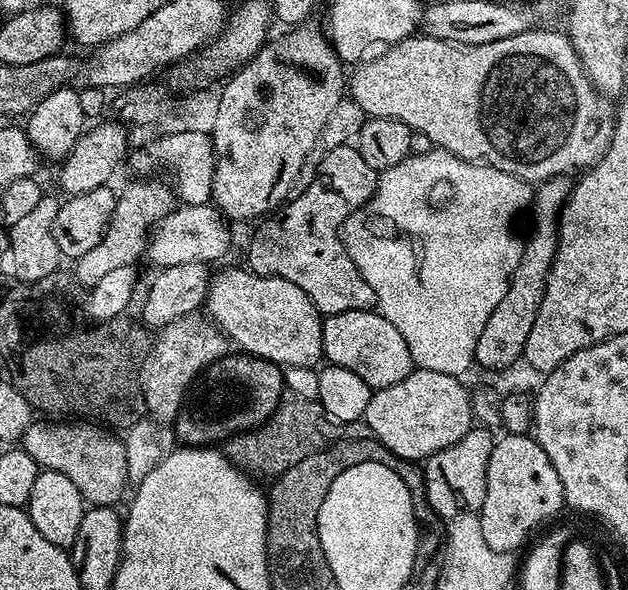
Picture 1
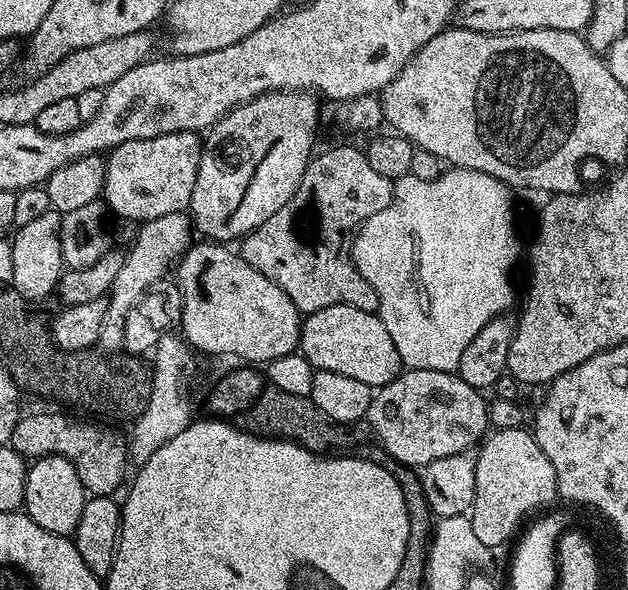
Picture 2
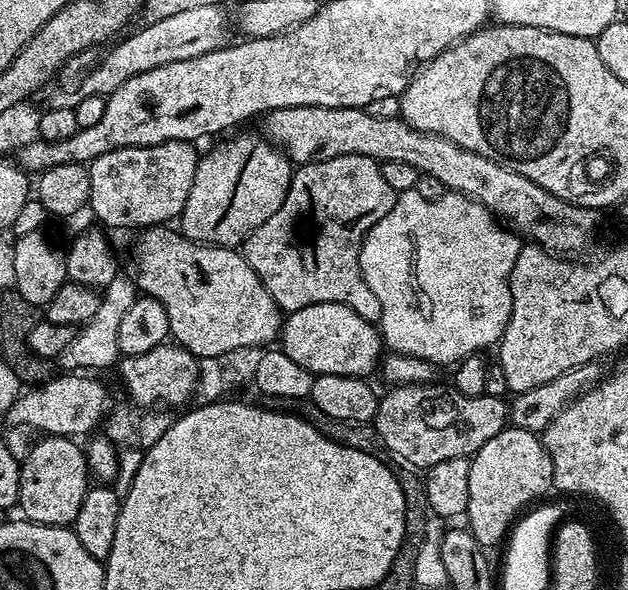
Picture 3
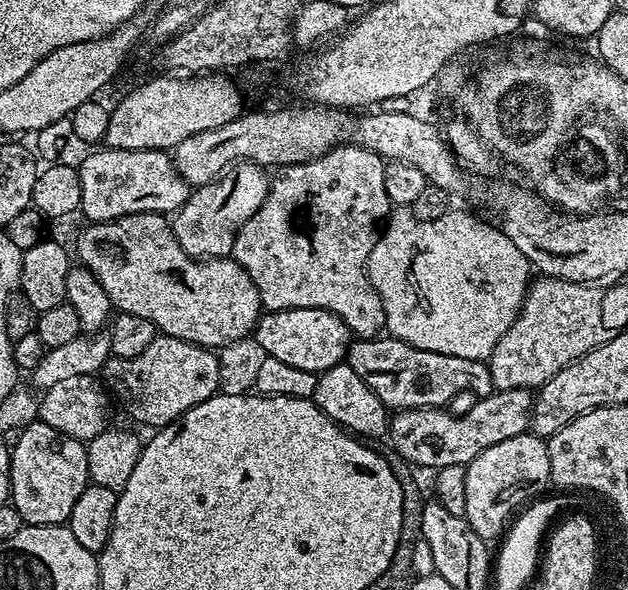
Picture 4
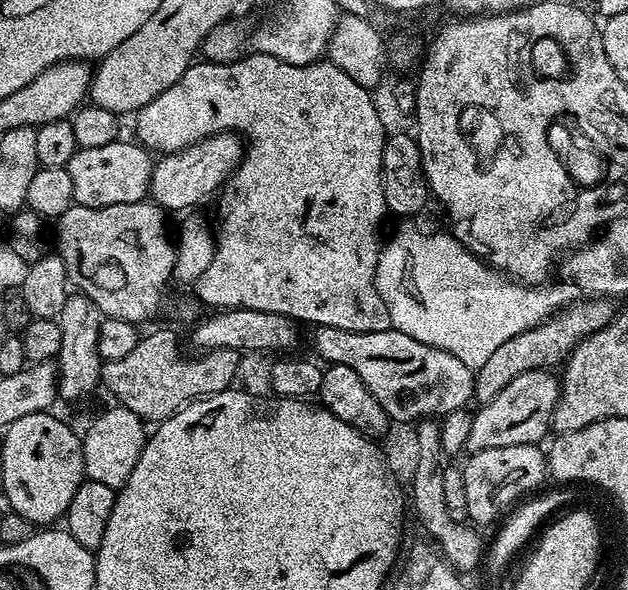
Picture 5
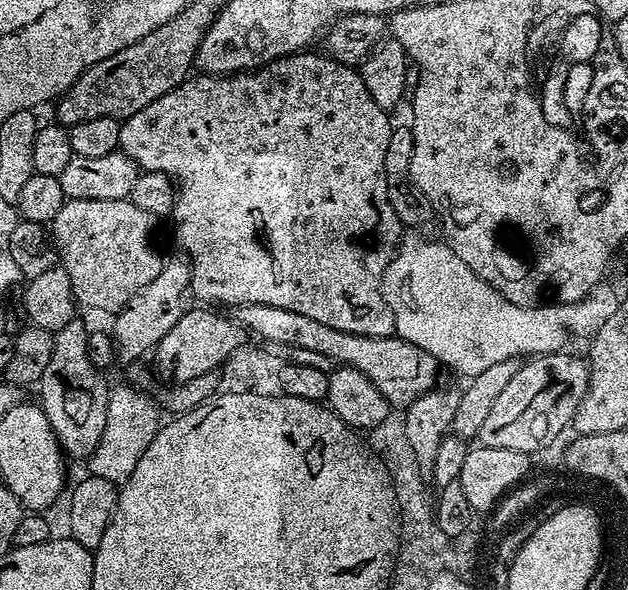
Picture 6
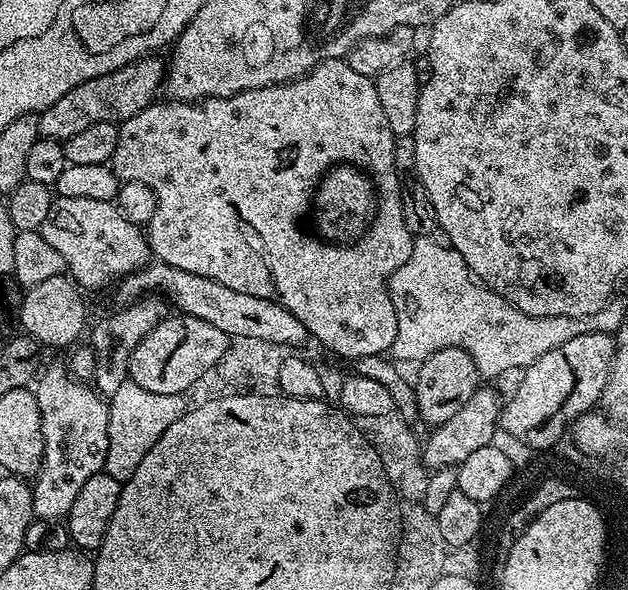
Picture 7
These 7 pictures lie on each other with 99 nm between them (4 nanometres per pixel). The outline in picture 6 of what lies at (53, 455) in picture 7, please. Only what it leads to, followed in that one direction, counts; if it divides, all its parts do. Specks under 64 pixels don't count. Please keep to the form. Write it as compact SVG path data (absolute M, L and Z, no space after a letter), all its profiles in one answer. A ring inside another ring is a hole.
M73 318L66 326L62 326L52 337L54 342L54 354L50 354L50 363L46 370L42 370L42 378L38 382L40 397L38 403L43 408L54 434L60 439L60 449L64 451L65 457L83 461L94 454L98 442L102 438L102 430L106 428L106 406L108 405L108 394L110 384L104 381L105 373L90 362L88 353L89 329L84 328L80 318Z

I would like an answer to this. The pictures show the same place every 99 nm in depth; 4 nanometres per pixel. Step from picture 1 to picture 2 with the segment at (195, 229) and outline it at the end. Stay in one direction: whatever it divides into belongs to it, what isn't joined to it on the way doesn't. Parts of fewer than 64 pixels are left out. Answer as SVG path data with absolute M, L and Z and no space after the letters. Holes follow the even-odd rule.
M187 211L143 221L139 228L140 233L137 234L132 249L124 252L122 270L118 270L118 278L114 278L114 286L106 297L108 306L100 323L98 344L108 354L119 353L124 347L124 327L126 314L130 314L130 306L134 306L134 302L138 302L138 298L142 298L144 291L154 282L165 279L173 265L194 243L194 225Z

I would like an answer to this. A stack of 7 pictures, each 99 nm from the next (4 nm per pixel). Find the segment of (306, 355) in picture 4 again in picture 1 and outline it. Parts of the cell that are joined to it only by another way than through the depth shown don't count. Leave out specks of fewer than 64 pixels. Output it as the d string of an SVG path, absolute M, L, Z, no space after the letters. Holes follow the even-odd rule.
M346 310L342 314L323 317L322 326L322 350L324 360L334 366L342 366L342 370L350 370L362 378L372 389L394 386L394 382L402 382L402 378L409 376L414 370L410 346L406 346L402 334L398 334L397 328L386 318L381 316L379 311L373 310Z

